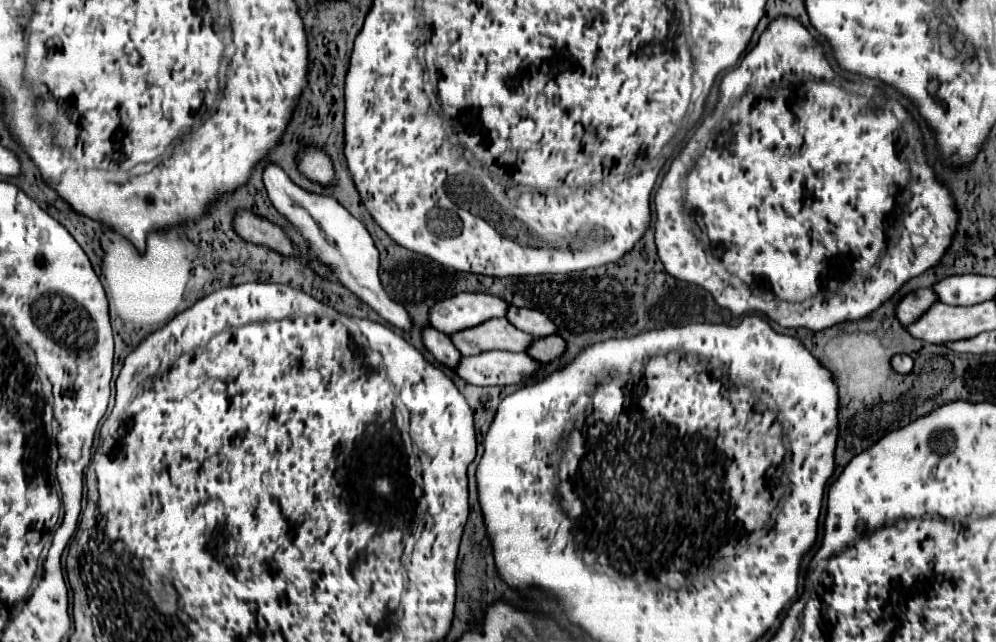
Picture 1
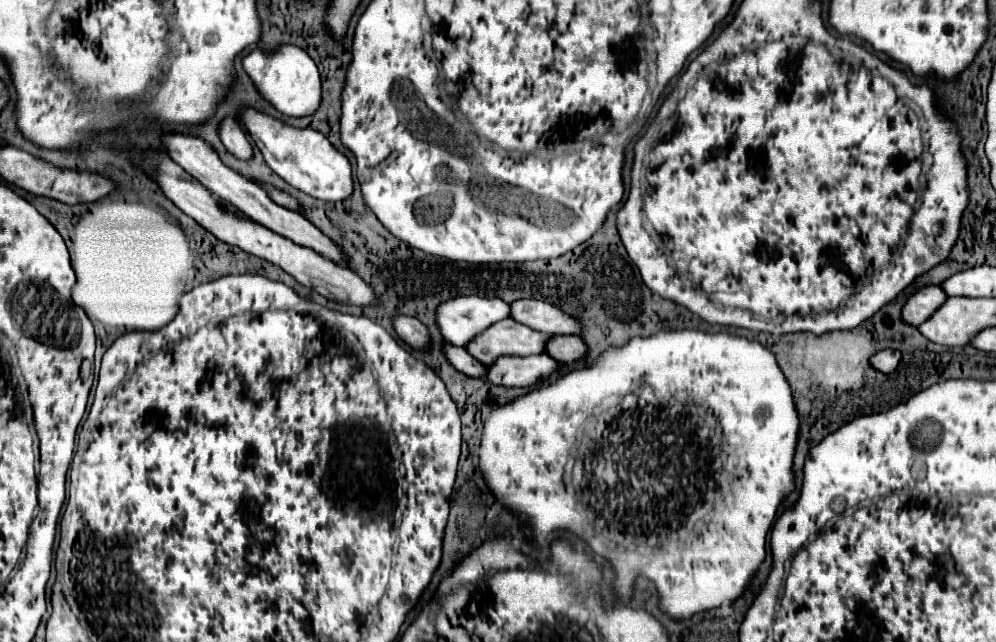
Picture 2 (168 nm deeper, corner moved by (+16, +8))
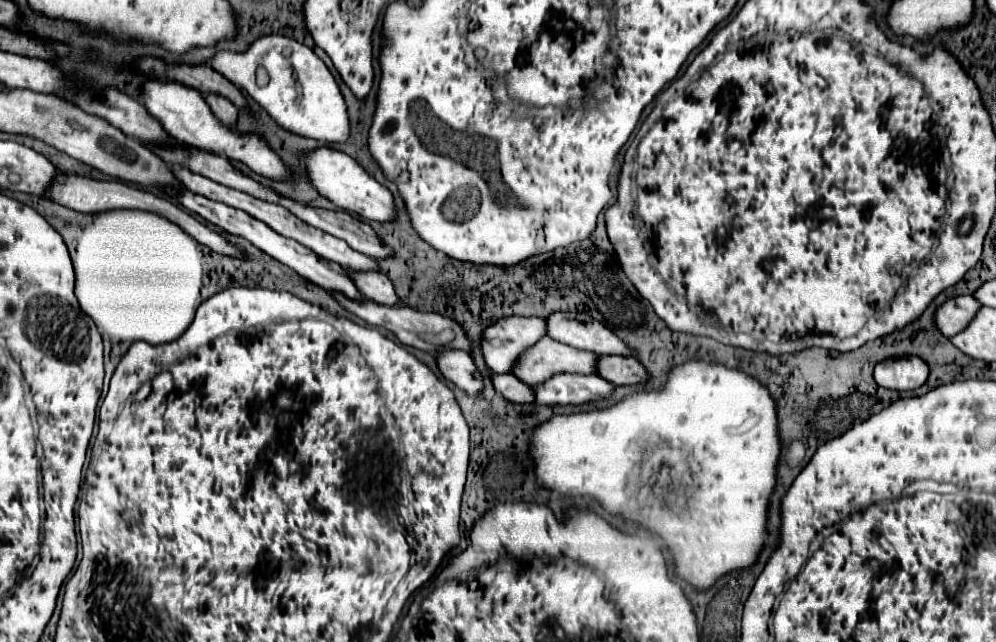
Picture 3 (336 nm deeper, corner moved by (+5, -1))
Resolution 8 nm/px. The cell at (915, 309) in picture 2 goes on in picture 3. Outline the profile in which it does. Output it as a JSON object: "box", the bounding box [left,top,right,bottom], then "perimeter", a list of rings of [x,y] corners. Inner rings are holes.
{"box":[935,296,979,338],"perimeter":[[[973,296],[949,298],[935,310],[935,326],[943,336],[951,338],[959,330],[963,330],[967,322],[971,322],[971,318],[975,316],[975,310],[979,310],[979,304],[975,302]]]}

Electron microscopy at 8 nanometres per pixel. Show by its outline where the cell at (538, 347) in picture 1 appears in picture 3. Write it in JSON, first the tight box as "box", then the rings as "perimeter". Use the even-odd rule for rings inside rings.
{"box":[597,356,647,384],"perimeter":[[[599,356],[597,376],[611,384],[637,384],[647,380],[647,372],[631,356]]]}

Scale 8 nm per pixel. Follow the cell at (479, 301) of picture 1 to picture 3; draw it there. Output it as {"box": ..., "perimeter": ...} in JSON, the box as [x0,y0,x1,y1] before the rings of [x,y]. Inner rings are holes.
{"box":[481,316,545,374],"perimeter":[[[505,316],[485,328],[481,354],[489,370],[505,374],[519,354],[545,336],[545,320],[537,316]]]}

